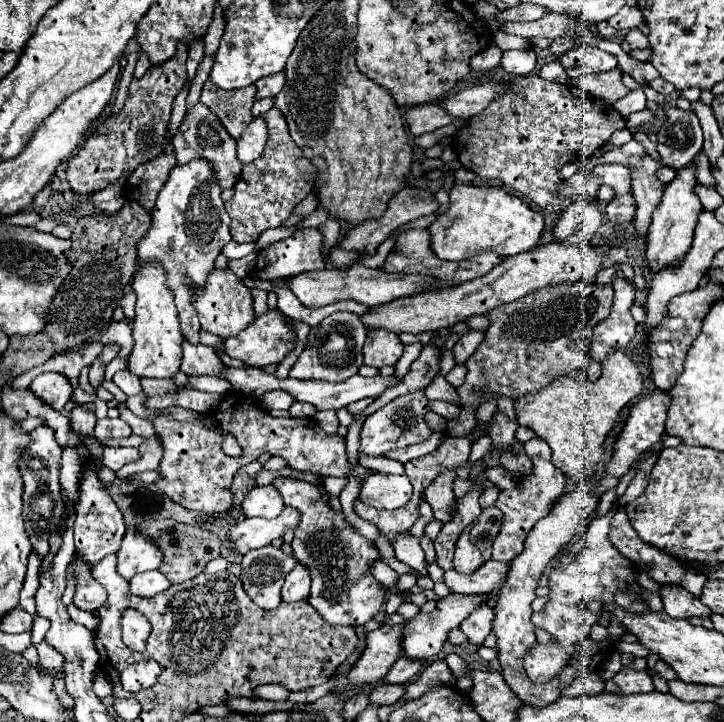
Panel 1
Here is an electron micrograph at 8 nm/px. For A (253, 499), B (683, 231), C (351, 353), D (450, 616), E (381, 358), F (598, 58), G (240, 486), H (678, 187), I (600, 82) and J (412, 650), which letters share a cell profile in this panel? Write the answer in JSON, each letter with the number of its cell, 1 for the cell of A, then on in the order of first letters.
{"A":1,"B":2,"C":3,"D":4,"E":5,"F":6,"G":7,"H":2,"I":8,"J":4}

